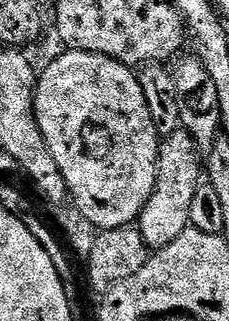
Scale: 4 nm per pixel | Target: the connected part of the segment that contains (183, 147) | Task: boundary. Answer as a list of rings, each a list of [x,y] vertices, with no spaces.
[[[174,129],[170,136],[161,140],[158,149],[158,176],[154,192],[144,205],[141,215],[136,220],[136,226],[146,242],[147,248],[157,249],[172,245],[176,237],[180,237],[191,226],[189,213],[191,212],[192,197],[200,184],[199,148],[190,134],[181,129]]]

